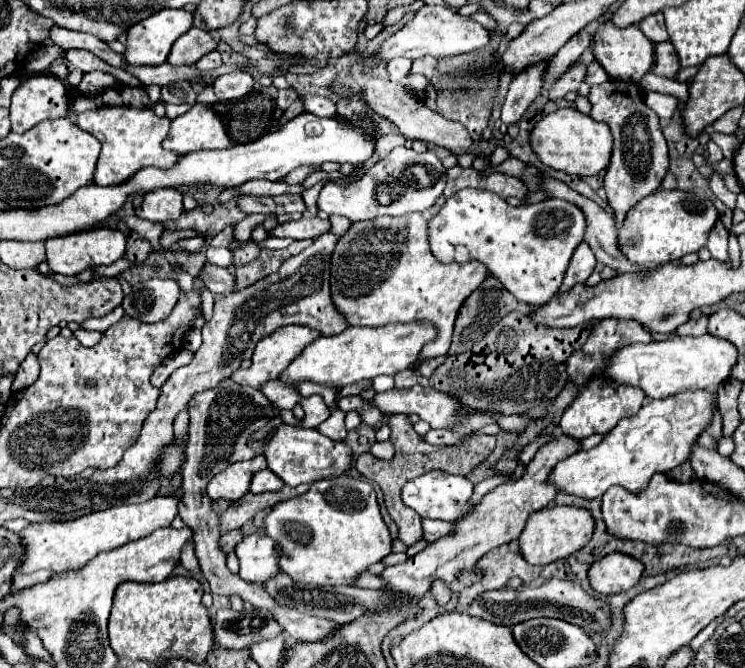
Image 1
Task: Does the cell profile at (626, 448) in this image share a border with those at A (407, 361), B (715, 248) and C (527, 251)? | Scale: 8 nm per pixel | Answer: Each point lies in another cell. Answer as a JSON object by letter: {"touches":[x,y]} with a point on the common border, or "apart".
{"A":"apart","B":"apart","C":"apart"}

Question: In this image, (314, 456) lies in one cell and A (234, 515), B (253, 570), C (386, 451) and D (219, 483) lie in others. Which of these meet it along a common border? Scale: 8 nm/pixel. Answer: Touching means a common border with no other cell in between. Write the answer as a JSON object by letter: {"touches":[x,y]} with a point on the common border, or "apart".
{"A":{"touches":[298,485]},"B":"apart","C":"apart","D":{"touches":[265,459]}}

